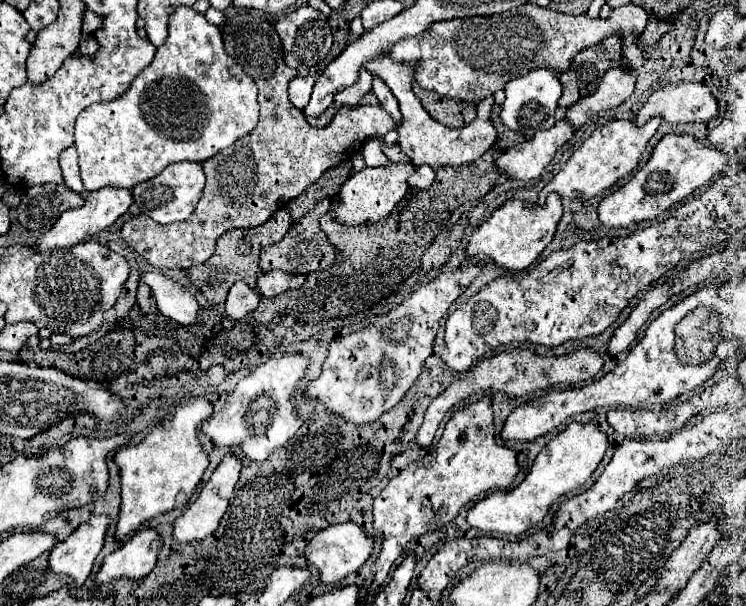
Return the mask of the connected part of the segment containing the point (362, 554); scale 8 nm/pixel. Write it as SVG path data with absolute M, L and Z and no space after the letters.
M346 521L346 523L340 523L340 525L330 525L322 531L318 531L312 541L306 545L306 559L318 567L320 571L320 579L322 583L328 583L328 585L336 585L340 583L346 575L354 573L356 569L362 567L362 563L370 557L372 553L372 537L368 537L356 523L352 521Z

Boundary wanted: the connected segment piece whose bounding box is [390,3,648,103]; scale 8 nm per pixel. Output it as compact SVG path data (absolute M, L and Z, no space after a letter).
M536 3L520 5L518 9L490 15L490 17L456 18L448 21L434 23L430 29L414 37L404 37L398 41L390 55L394 61L400 63L414 63L414 79L422 89L432 89L438 95L462 99L466 103L478 103L480 99L496 93L502 89L510 79L526 75L530 69L536 67L552 67L554 71L566 71L572 63L572 57L576 51L588 49L596 43L600 43L604 37L618 33L622 37L626 35L638 35L648 25L648 13L638 5L624 5L618 9L612 9L612 15L608 19L590 19L584 15L566 15L552 9L538 7Z

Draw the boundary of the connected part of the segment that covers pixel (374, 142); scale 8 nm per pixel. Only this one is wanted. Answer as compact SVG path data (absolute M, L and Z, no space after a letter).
M374 137L366 141L366 145L362 147L362 155L364 155L364 161L368 167L380 167L380 165L388 163L388 157L382 153L380 139L374 139Z

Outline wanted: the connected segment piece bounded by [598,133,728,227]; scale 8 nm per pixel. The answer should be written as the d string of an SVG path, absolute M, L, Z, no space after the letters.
M666 133L654 147L648 163L620 189L608 193L598 205L598 217L606 227L628 227L640 221L652 221L666 213L674 203L694 193L700 185L706 185L726 165L726 153L714 147L702 145L688 133Z

